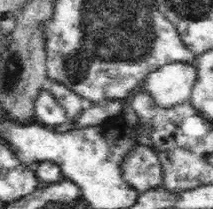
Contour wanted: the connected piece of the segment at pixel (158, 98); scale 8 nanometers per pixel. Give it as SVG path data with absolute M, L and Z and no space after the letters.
M173 62L160 66L157 70L151 71L144 79L142 92L148 94L151 100L163 110L173 110L179 104L190 104L190 94L196 77L196 67Z

